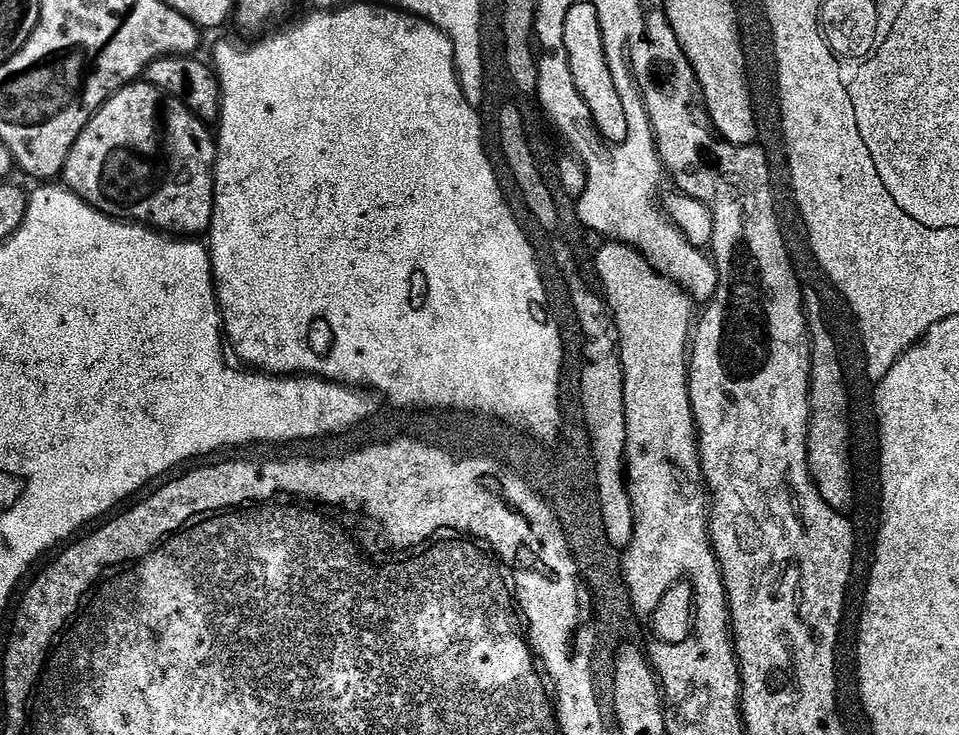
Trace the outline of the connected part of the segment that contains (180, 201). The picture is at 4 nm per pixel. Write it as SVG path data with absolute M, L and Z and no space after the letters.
M143 82L127 84L122 91L114 93L94 113L92 121L82 130L78 142L74 142L62 173L62 183L75 196L82 197L91 208L107 216L113 216L116 220L127 220L151 226L177 238L203 237L203 232L205 235L212 226L212 211L214 210L214 198L216 197L216 142L213 133L208 133L208 128L209 125L205 121L198 119L177 96L168 96L162 90Z

